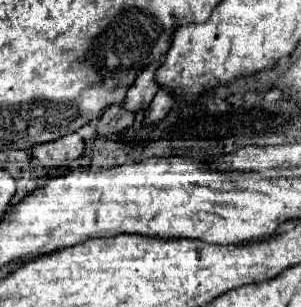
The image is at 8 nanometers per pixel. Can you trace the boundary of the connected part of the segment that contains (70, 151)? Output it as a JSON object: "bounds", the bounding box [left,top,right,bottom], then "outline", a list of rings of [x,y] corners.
{"bounds":[31,134,83,166],"outline":[[[67,134],[53,142],[43,142],[31,148],[31,156],[43,166],[61,166],[65,160],[75,160],[83,154],[83,140],[79,134]]]}

